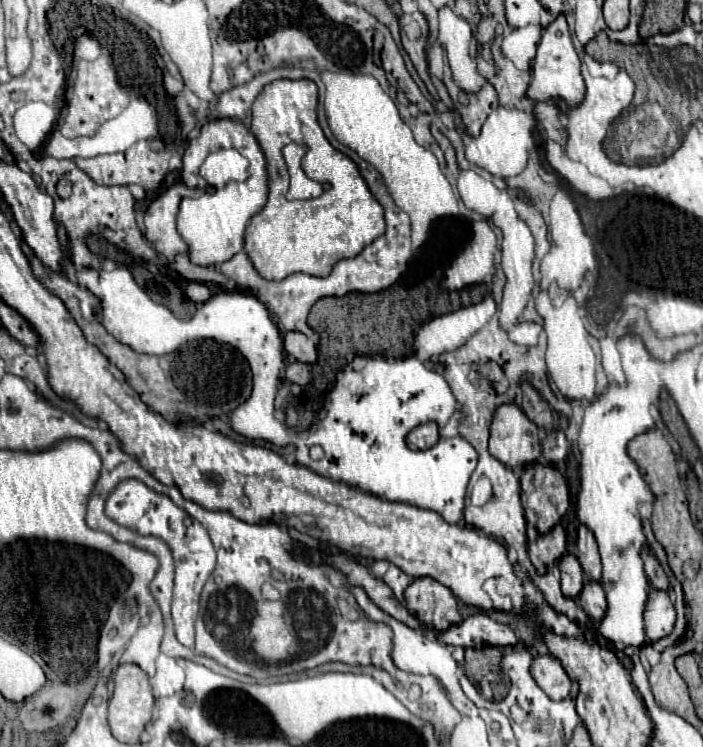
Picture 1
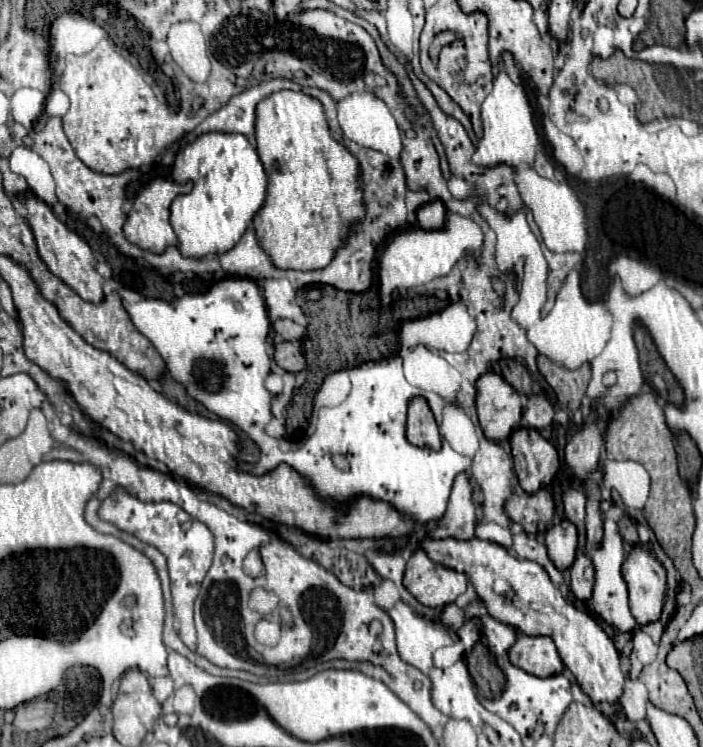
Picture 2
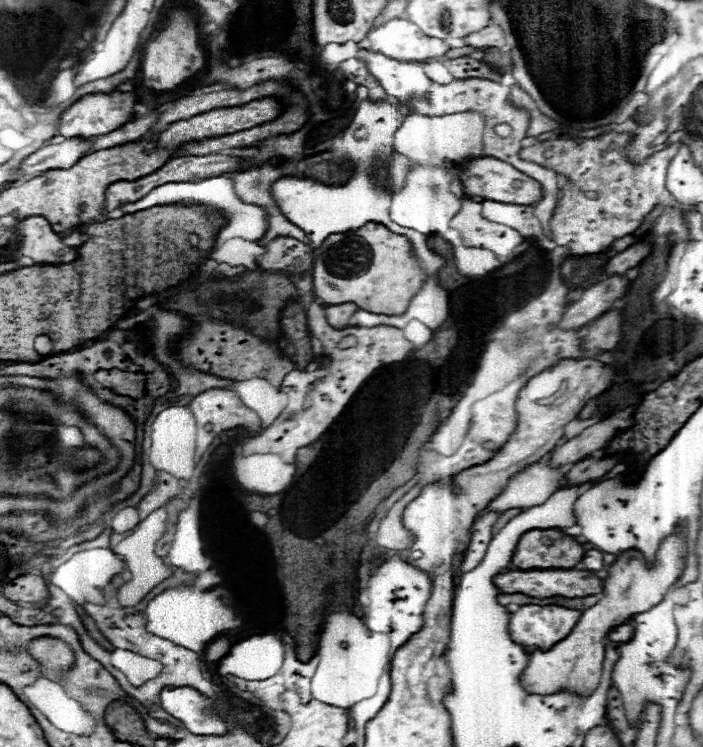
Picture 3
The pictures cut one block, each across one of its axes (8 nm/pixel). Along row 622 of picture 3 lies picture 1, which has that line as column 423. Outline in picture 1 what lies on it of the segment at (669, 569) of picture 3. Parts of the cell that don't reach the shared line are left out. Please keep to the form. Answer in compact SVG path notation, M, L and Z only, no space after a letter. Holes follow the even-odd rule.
M416 578L404 592L406 606L420 618L428 628L446 630L462 620L458 612L458 598L450 588L436 582L434 578Z

